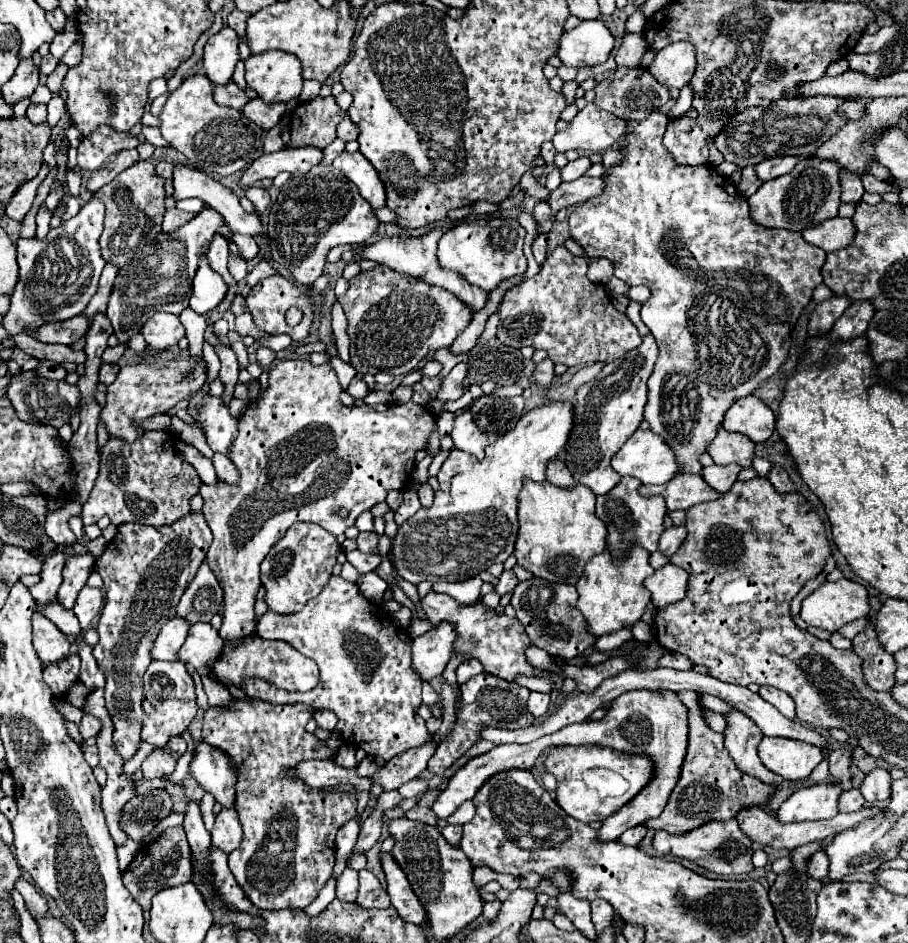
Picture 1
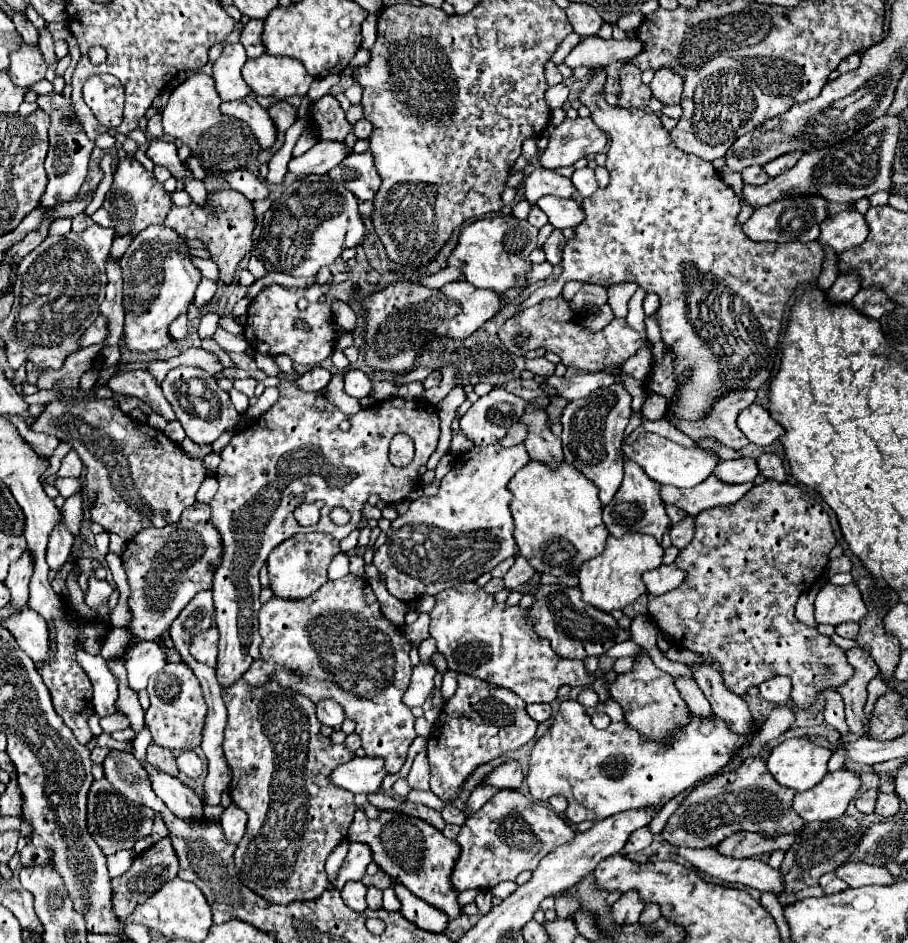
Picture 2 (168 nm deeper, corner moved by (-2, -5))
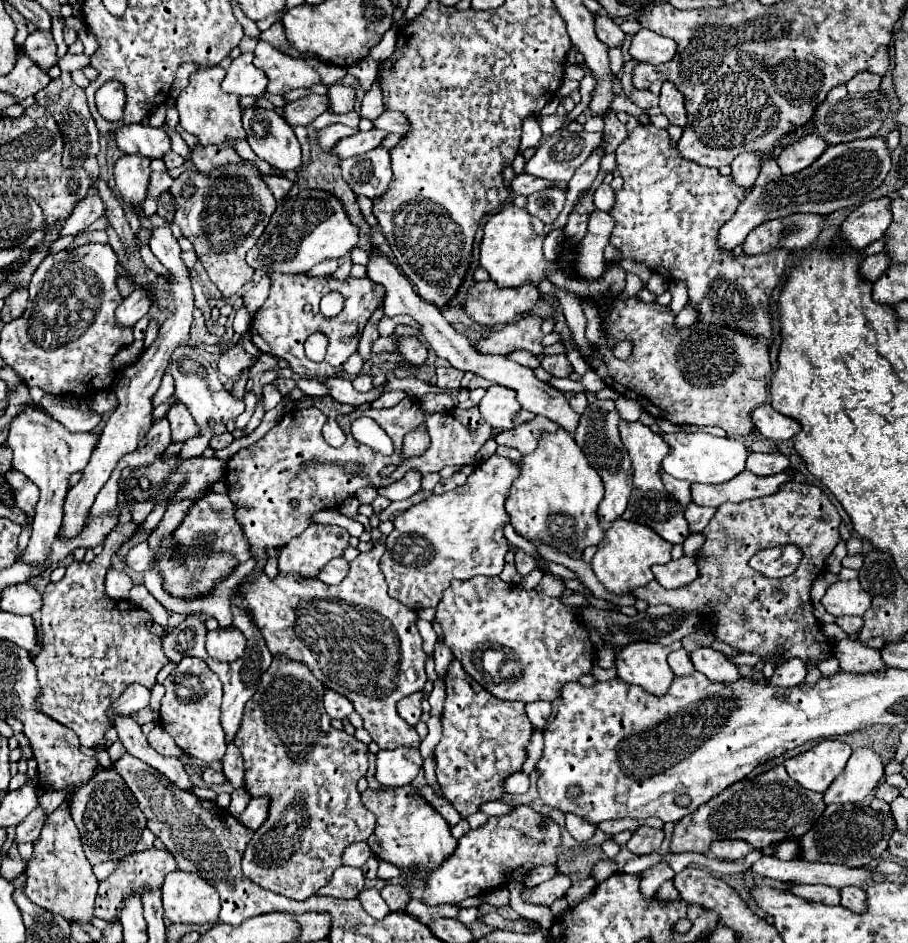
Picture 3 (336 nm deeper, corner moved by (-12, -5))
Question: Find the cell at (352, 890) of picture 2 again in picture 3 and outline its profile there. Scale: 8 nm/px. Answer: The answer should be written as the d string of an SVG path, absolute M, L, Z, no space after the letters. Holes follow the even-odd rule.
M363 889L357 899L361 901L363 909L365 909L371 917L375 917L375 919L383 919L383 917L389 913L387 903L383 901L383 897L379 895L377 889Z

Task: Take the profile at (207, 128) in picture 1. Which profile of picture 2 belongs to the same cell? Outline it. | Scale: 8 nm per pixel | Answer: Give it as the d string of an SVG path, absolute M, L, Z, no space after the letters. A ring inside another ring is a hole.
M193 73L171 93L169 103L161 113L165 133L183 141L201 161L203 169L231 171L235 167L249 167L259 155L259 143L243 121L223 115L217 105L221 105L221 99L215 91L213 77L205 73Z

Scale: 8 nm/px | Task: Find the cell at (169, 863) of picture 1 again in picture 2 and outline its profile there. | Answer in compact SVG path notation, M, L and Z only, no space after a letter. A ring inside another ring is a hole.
M169 837L161 839L159 843L155 843L153 847L149 847L149 849L143 851L141 855L137 855L137 857L133 859L133 865L129 867L129 871L127 871L125 875L113 879L113 885L111 885L113 897L111 897L111 901L113 901L113 911L115 911L115 915L119 915L119 919L131 915L133 909L135 909L139 903L143 903L145 899L149 899L165 881L175 879L175 877L177 877L177 869L179 869L179 861L177 861L177 857L175 857L175 851L173 851L173 847L171 847L171 839L169 839Z

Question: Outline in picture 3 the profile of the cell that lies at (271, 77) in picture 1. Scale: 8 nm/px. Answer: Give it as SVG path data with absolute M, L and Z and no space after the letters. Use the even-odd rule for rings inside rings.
M259 41L255 47L253 65L257 65L267 75L267 91L273 95L283 95L299 87L313 87L317 83L329 87L341 81L347 73L343 67L333 67L317 59L293 59L265 41Z

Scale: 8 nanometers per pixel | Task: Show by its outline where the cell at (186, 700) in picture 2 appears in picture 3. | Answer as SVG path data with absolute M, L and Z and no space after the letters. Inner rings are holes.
M185 657L165 679L165 697L161 699L161 725L175 743L191 757L205 763L221 759L225 753L225 733L221 727L221 681L197 657Z

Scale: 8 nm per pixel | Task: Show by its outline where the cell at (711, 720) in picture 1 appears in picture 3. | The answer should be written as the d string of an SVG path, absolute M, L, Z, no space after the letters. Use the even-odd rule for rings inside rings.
M677 649L677 651L671 651L669 653L669 665L671 669L675 671L677 677L689 677L695 673L695 667L687 655L685 649Z

